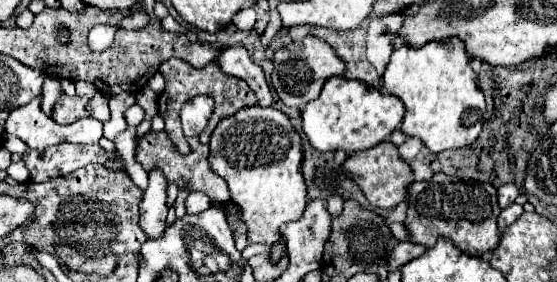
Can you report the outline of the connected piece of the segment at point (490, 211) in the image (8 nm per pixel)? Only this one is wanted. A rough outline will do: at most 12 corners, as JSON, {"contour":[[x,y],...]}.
{"contour":[[444,173],[412,183],[410,241],[450,237],[484,257],[500,243],[492,183]]}

